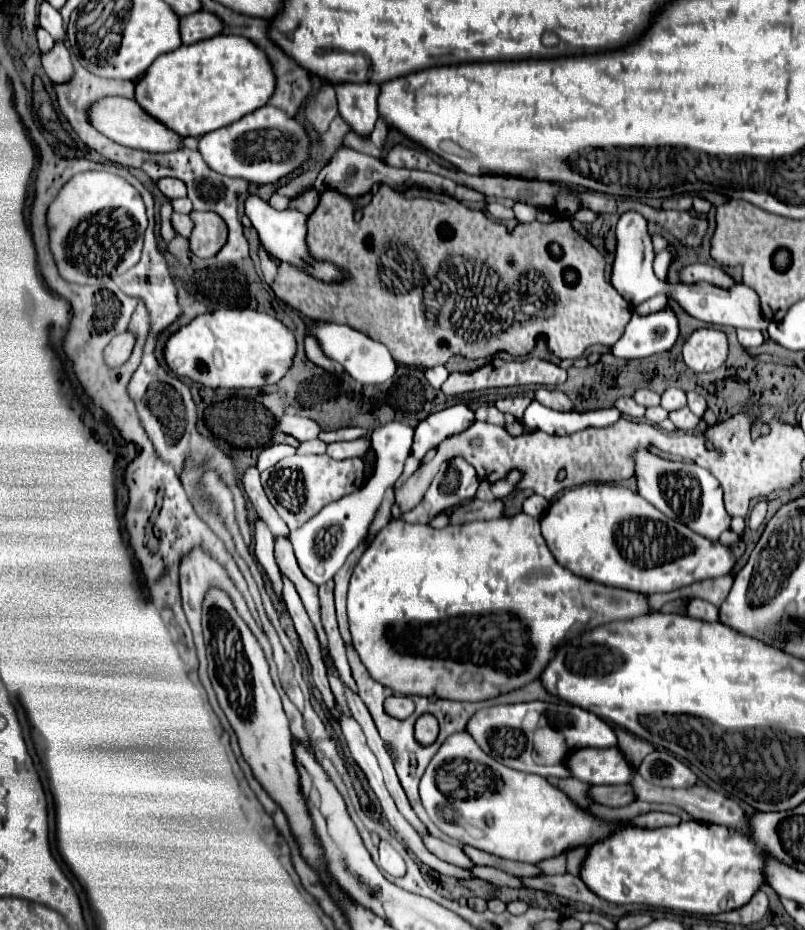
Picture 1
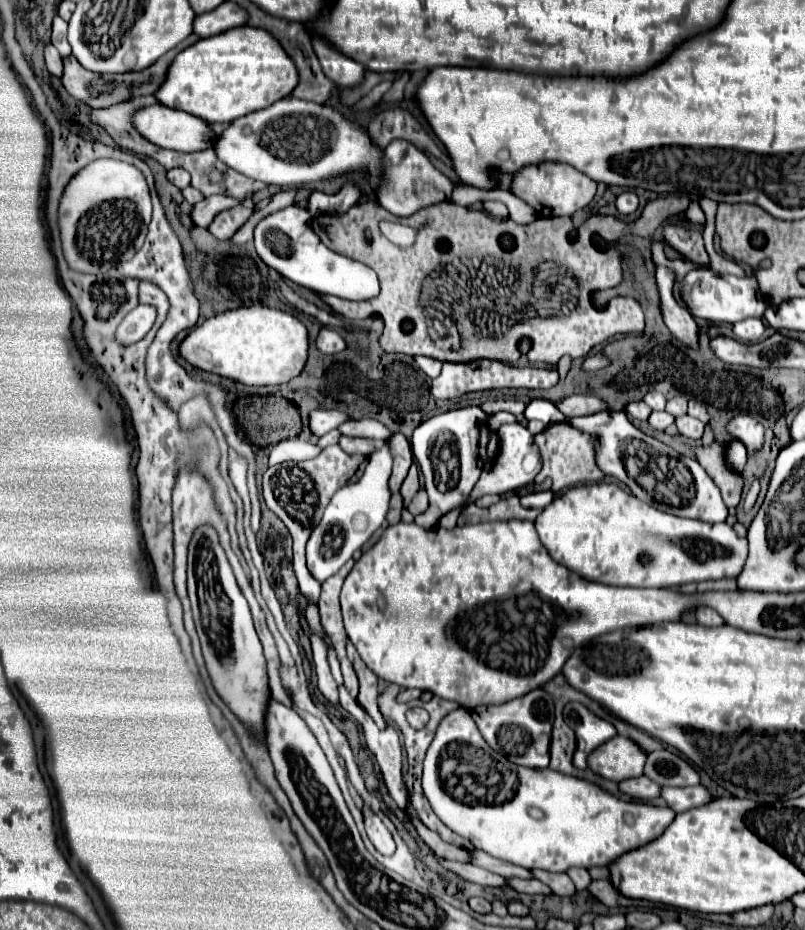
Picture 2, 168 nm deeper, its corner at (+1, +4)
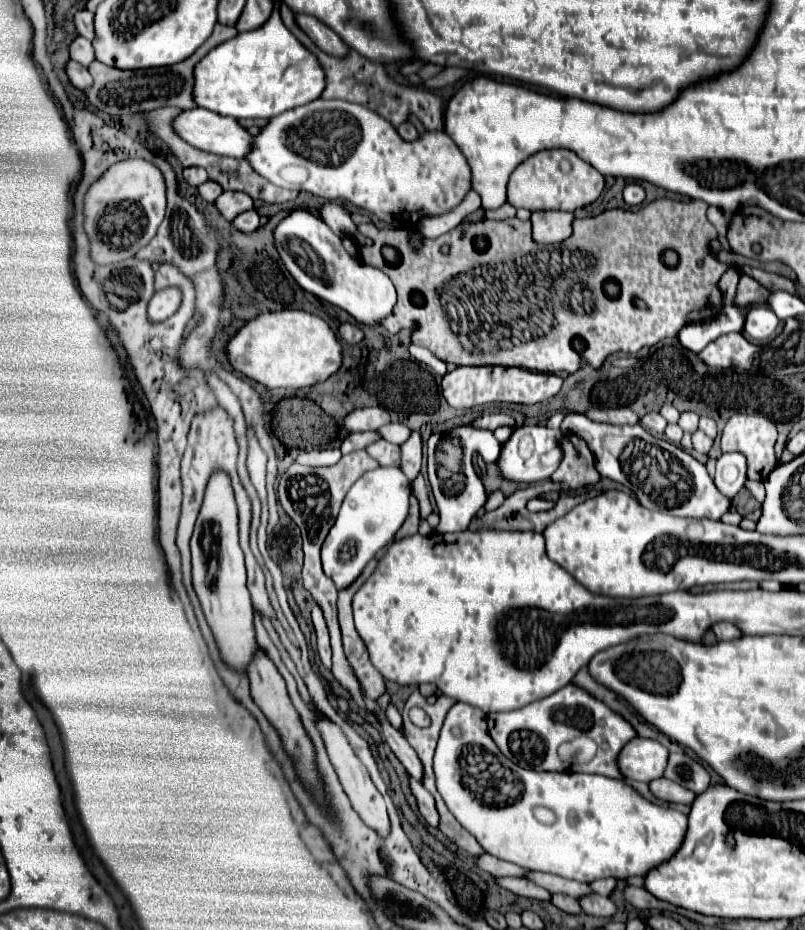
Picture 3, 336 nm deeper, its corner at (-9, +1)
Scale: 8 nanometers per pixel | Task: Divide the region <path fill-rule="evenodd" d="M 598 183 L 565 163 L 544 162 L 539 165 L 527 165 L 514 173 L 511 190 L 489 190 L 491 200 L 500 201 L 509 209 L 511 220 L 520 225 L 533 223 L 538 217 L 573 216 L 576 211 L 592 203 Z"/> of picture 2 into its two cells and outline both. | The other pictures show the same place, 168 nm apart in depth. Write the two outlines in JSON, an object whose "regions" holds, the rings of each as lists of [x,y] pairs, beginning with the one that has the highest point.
{"regions":[[[[544,162],[539,165],[527,165],[514,173],[511,190],[518,198],[529,203],[538,217],[573,216],[576,211],[592,203],[598,183],[565,163]]],[[[494,187],[489,190],[489,195],[491,195],[491,200],[500,201],[507,206],[507,209],[509,209],[508,218],[515,221],[515,223],[528,225],[538,218],[535,209],[529,203],[510,192],[510,190],[501,190]]]]}

